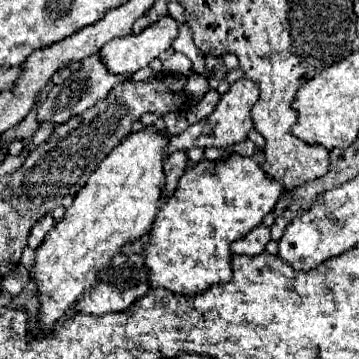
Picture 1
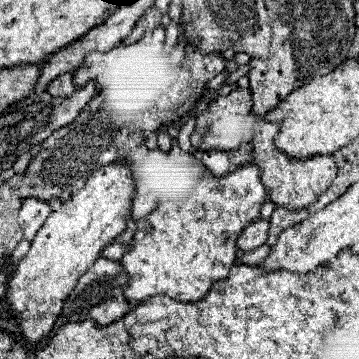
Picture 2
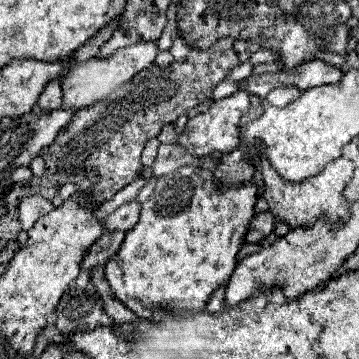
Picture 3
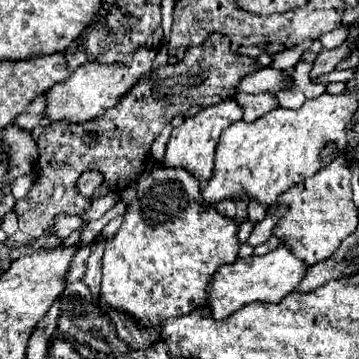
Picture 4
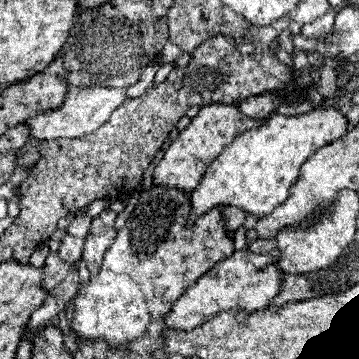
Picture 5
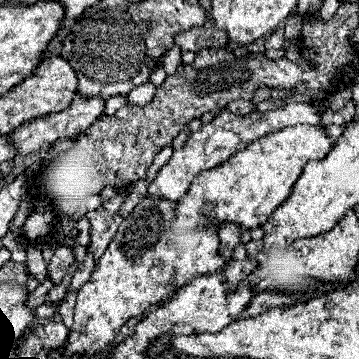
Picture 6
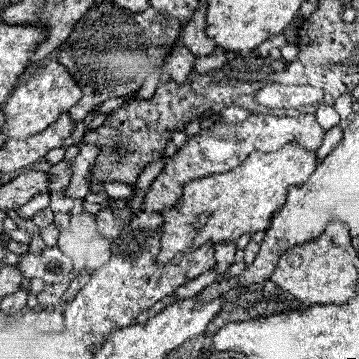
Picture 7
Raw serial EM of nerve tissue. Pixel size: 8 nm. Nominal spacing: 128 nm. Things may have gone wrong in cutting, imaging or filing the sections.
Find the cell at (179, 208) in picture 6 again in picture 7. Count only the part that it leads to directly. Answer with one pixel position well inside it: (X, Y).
(219, 209)

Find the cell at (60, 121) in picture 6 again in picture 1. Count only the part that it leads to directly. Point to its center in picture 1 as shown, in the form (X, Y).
(124, 56)

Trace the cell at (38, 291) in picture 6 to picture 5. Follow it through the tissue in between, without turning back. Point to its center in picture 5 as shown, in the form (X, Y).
(54, 270)

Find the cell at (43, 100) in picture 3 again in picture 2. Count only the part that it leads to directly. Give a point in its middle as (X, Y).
(63, 87)

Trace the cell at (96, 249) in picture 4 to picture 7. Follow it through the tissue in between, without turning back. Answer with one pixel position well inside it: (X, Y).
(111, 220)

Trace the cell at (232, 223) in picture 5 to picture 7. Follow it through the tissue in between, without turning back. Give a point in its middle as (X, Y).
(224, 254)

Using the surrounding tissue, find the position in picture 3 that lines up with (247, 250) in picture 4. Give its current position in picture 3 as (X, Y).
(249, 243)

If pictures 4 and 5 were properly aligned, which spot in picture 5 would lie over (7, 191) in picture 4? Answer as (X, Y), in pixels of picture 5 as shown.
(3, 183)

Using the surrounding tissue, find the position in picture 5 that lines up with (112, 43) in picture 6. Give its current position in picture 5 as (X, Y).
(115, 46)

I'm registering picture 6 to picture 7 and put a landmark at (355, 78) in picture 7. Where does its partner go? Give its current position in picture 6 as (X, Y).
(349, 76)

